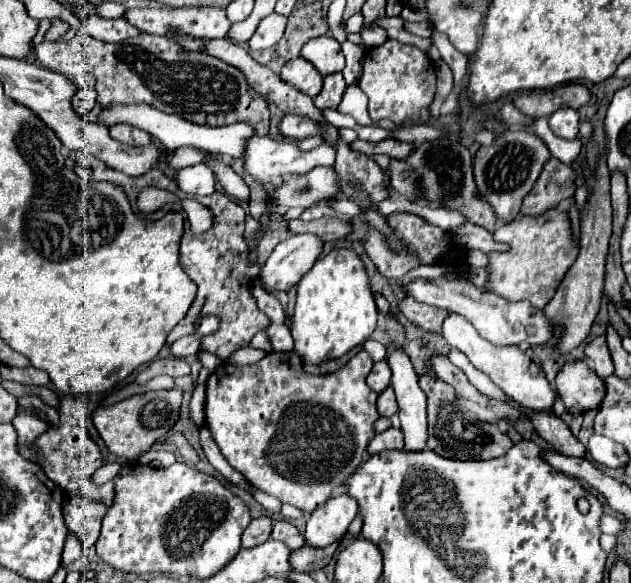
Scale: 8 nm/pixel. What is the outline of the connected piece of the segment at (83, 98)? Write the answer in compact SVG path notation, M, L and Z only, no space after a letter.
M88 87L88 89L78 89L76 95L72 97L72 109L74 109L80 117L84 117L86 113L90 113L90 111L94 109L94 105L96 105L96 91L94 91L92 87Z

